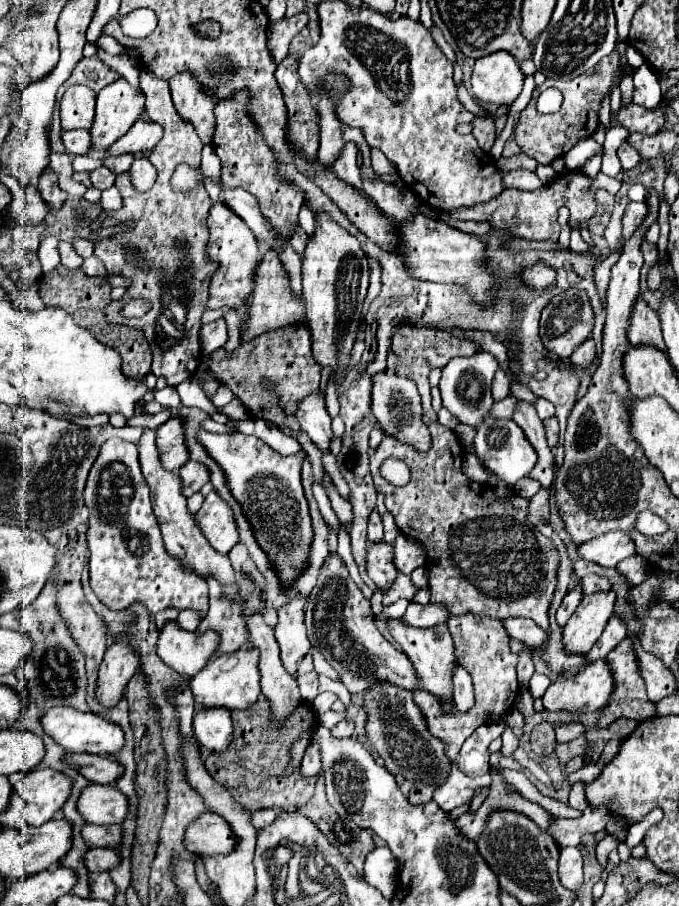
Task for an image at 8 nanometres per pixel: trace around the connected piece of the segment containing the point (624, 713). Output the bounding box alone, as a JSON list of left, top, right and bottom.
[597,638,655,728]

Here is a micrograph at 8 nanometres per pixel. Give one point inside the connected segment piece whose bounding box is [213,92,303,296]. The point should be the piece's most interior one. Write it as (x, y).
(246, 162)

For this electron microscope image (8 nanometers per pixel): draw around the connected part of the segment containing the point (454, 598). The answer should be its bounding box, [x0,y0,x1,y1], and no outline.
[369,412,559,630]

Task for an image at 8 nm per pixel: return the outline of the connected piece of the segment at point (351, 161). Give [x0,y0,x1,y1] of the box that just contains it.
[333,144,363,190]

